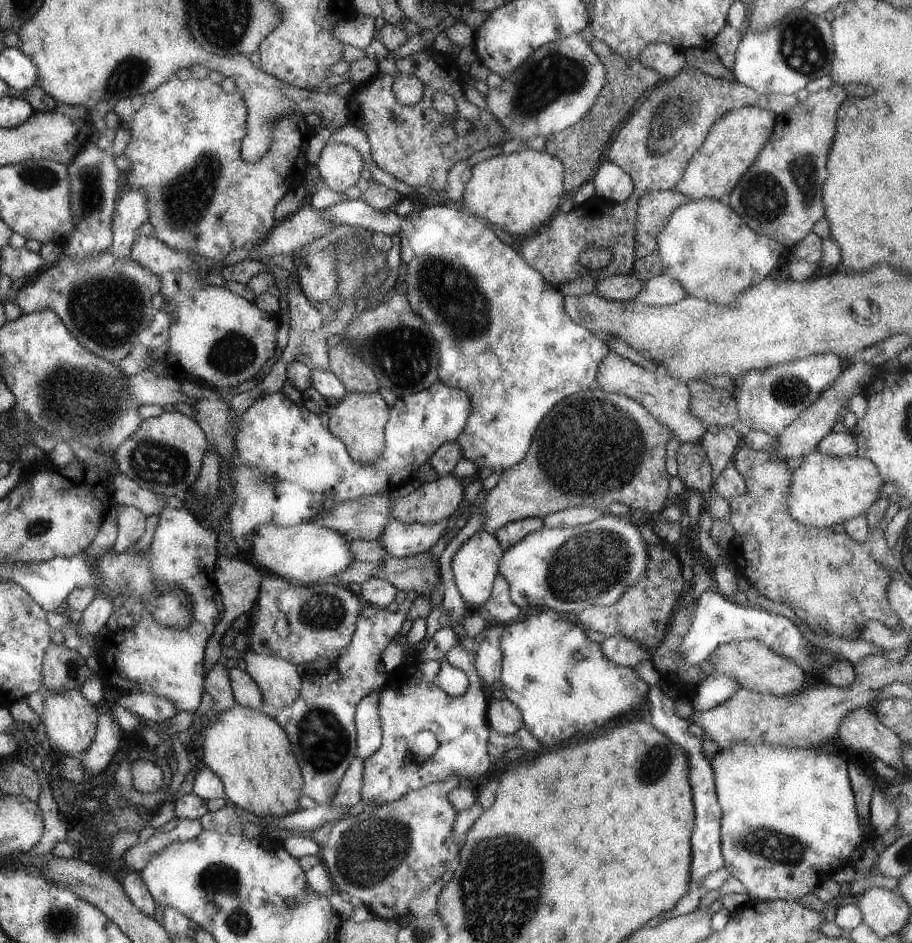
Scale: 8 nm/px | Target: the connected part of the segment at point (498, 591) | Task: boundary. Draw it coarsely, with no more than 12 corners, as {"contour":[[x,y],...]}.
{"contour":[[497,573],[492,596],[477,611],[493,623],[513,622],[519,608]]}

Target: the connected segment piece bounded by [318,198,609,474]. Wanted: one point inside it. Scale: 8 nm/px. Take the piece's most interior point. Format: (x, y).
(503, 337)

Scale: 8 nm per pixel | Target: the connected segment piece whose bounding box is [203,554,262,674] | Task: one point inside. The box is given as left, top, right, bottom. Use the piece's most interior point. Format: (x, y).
(238, 583)

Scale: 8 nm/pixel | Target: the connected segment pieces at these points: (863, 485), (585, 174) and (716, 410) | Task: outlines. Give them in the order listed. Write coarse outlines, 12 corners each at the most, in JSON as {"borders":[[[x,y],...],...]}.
{"borders":[[[814,449],[791,472],[795,523],[829,527],[878,500],[869,460]],[[637,60],[605,66],[576,124],[547,137],[562,190],[590,181],[615,131],[663,81]],[[695,379],[691,414],[706,426],[738,419],[733,394]]]}

